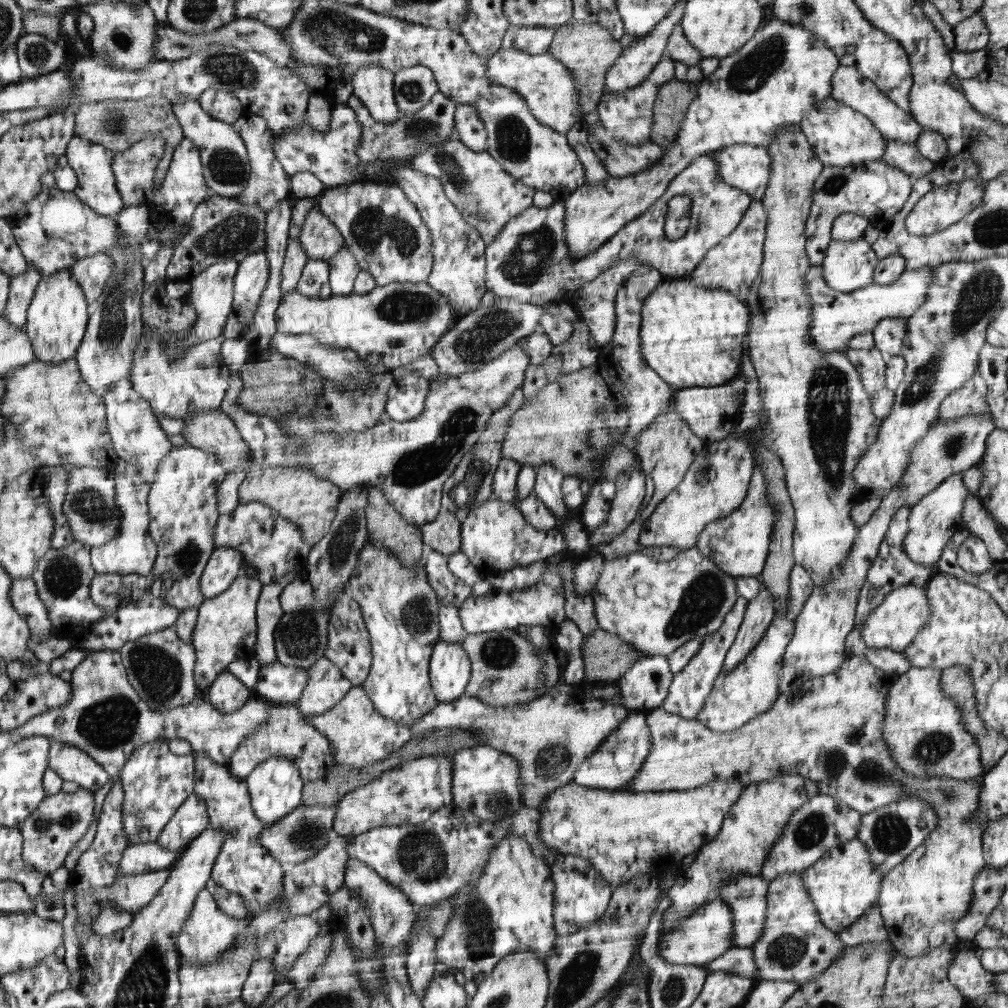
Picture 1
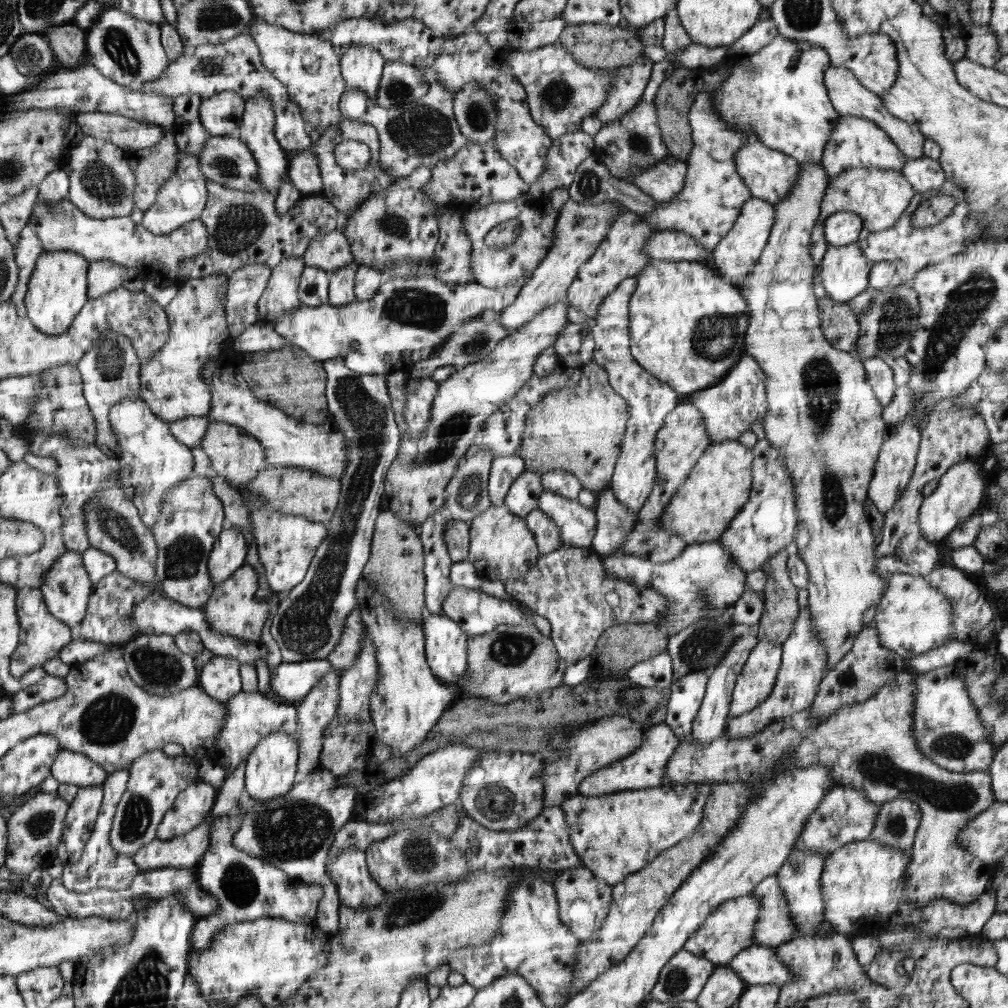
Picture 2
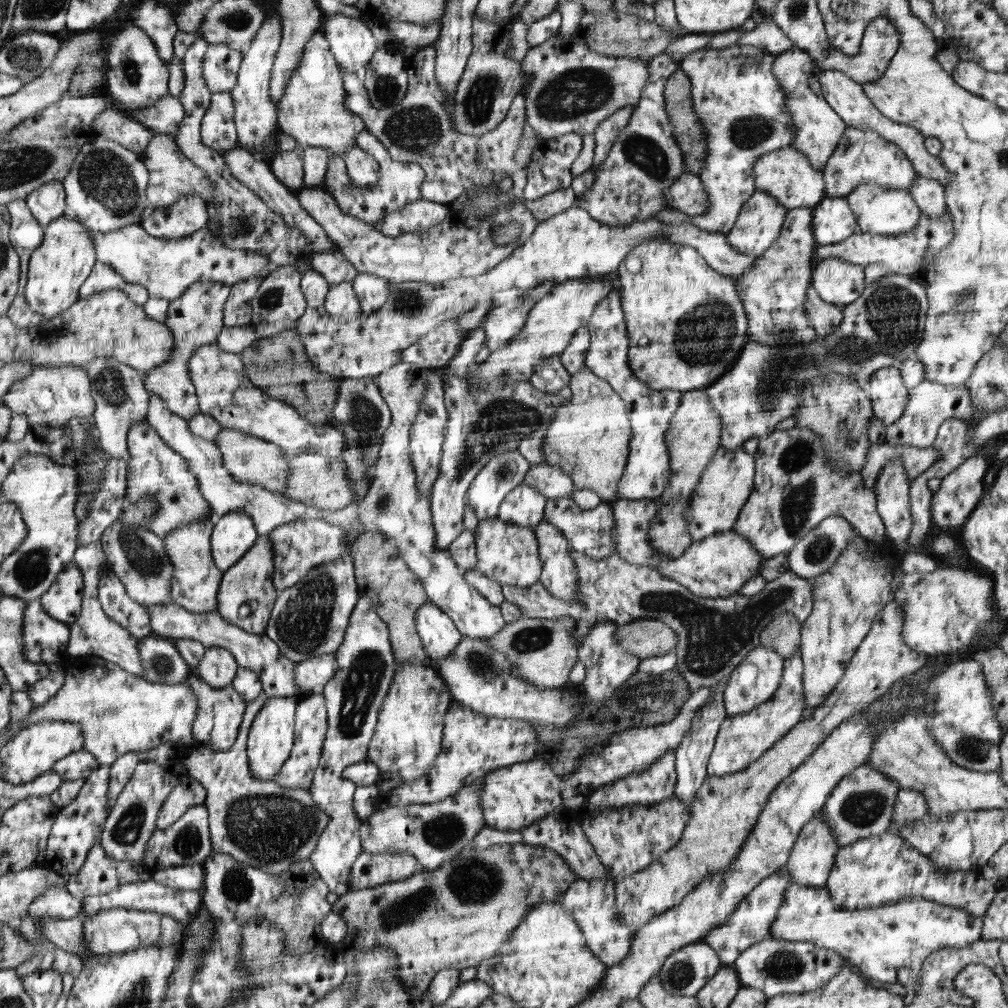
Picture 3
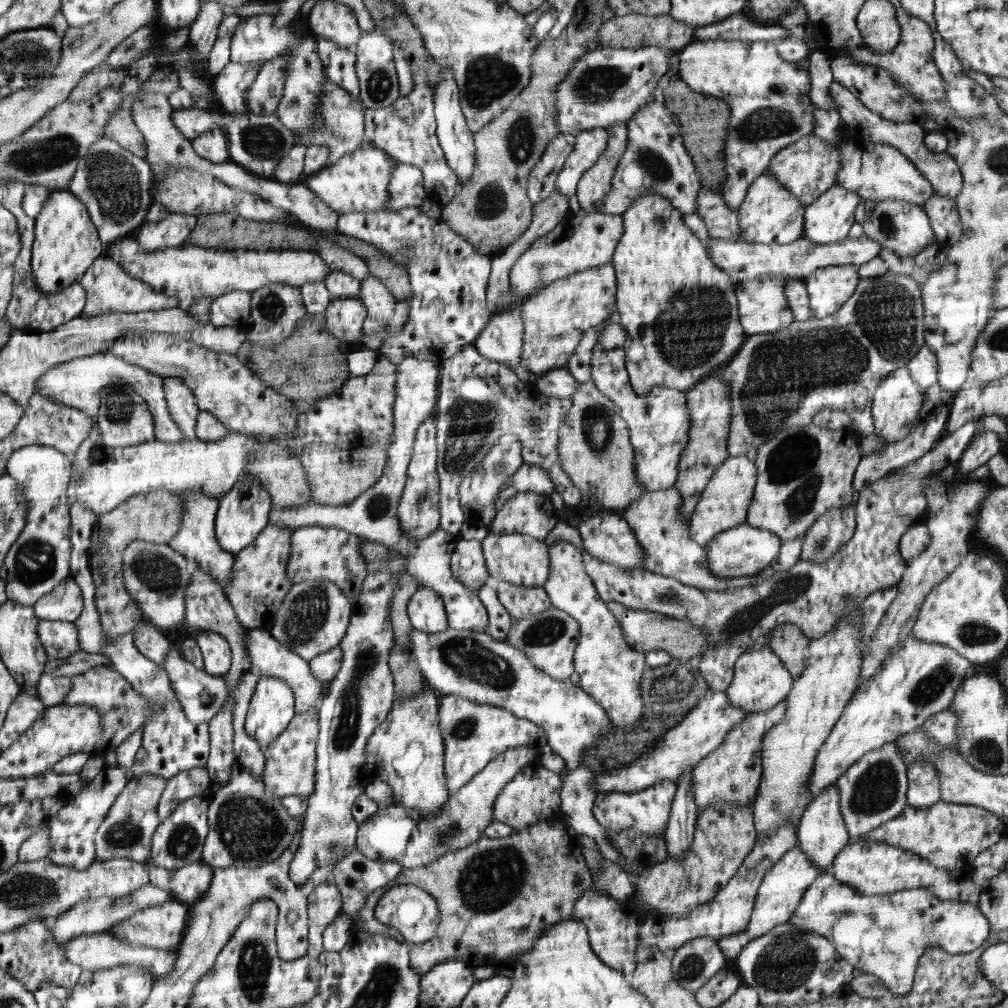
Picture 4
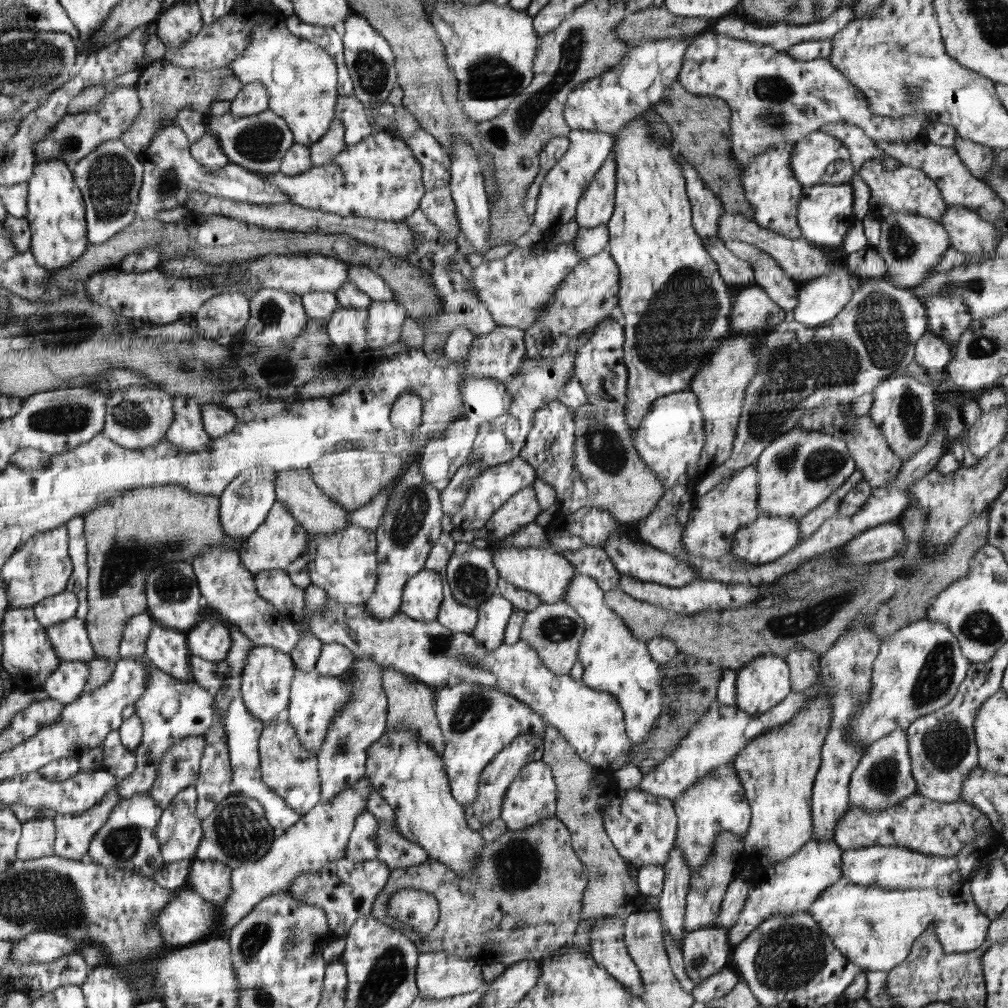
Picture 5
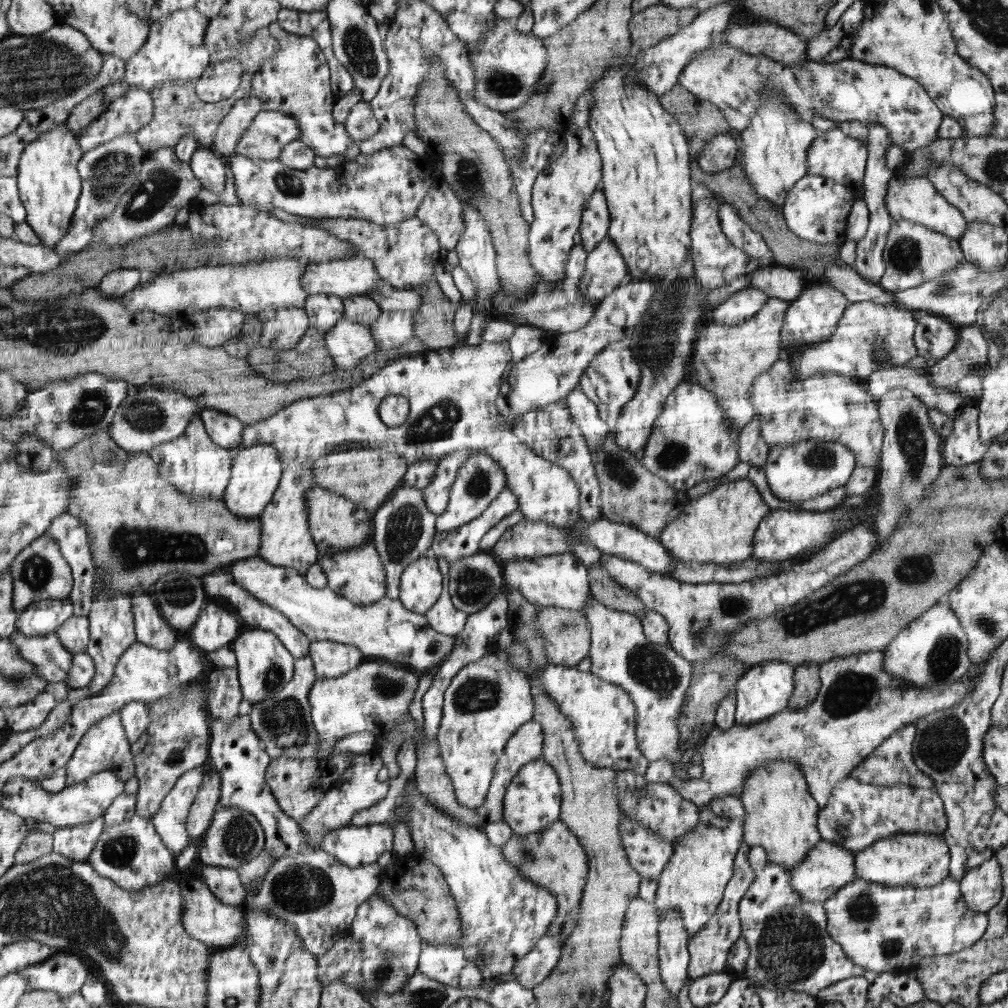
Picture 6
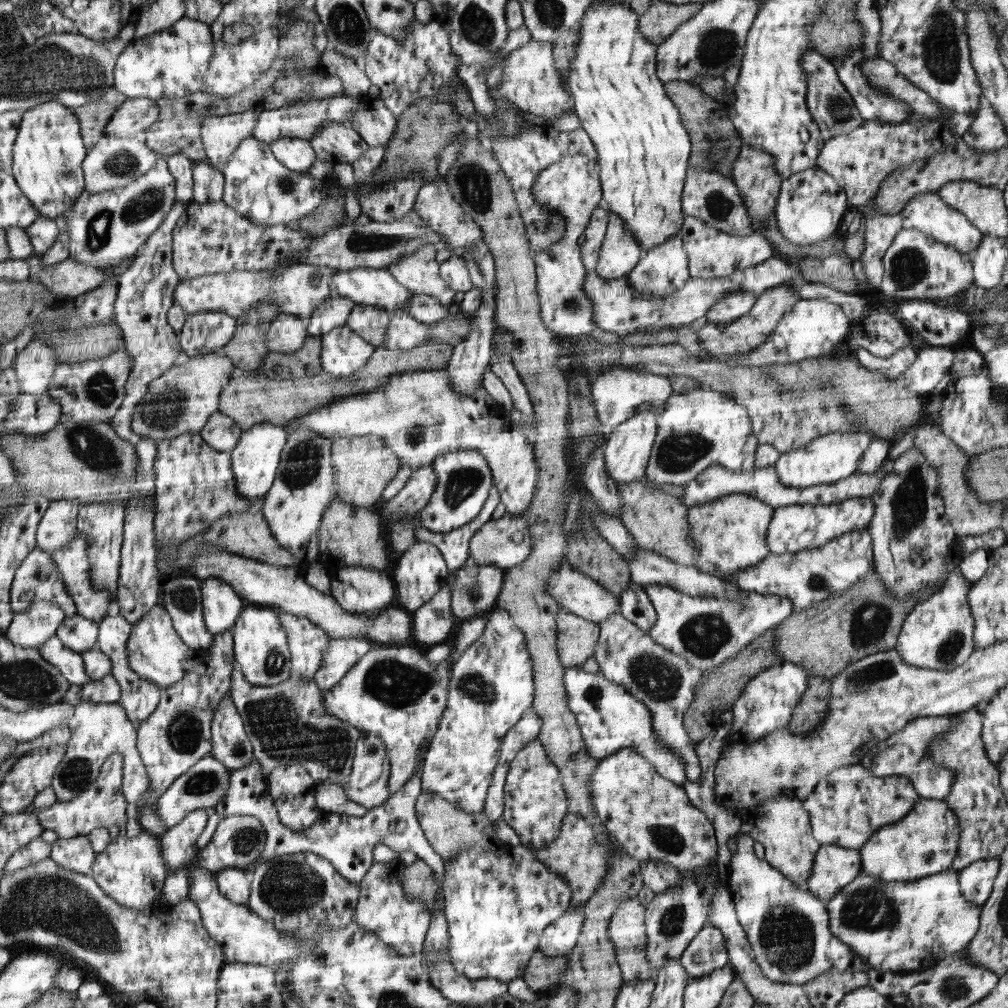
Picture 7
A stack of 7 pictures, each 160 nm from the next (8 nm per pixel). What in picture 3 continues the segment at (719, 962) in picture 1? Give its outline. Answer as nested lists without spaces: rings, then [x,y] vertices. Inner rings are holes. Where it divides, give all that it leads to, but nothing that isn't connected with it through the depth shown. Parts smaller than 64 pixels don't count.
[[[767,938],[748,947],[732,968],[742,986],[757,988],[770,999],[780,994],[804,994],[822,988],[844,967],[845,959],[835,950],[822,948],[810,942],[788,942]]]

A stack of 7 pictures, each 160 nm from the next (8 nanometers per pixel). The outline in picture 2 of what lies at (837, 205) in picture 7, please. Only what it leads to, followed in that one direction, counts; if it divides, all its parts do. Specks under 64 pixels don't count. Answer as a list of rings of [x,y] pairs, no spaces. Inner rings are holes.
[[[836,212],[824,222],[826,242],[832,246],[844,246],[857,242],[863,221],[852,212]]]

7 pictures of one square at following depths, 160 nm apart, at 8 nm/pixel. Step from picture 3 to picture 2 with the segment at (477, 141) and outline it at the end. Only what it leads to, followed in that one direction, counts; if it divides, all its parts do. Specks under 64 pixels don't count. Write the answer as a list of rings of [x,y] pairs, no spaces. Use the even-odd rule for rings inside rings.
[[[421,68],[424,79],[428,83],[425,98],[406,106],[387,109],[376,105],[362,90],[348,87],[346,94],[340,99],[339,108],[343,118],[371,124],[379,134],[380,164],[388,177],[402,178],[412,174],[420,166],[435,166],[440,160],[452,159],[462,148],[472,145],[464,136],[456,121],[454,111],[455,94],[446,90],[438,80],[432,68]]]

